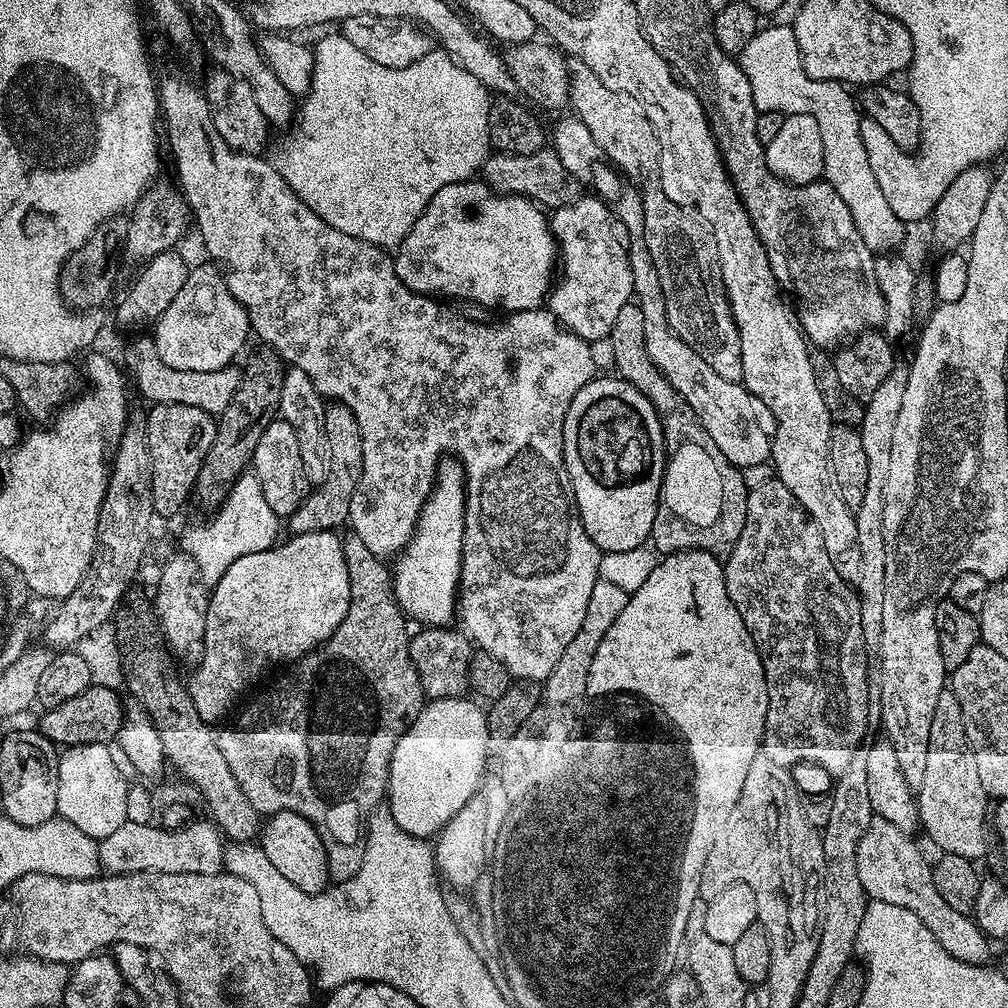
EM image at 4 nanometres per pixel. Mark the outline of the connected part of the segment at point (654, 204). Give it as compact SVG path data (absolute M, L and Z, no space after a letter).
M573 59L570 64L570 108L582 122L586 122L586 130L590 130L594 142L598 142L603 159L619 169L631 181L637 193L640 191L638 199L641 202L642 225L644 224L642 238L646 242L650 262L654 262L654 270L662 282L662 294L666 294L666 318L670 330L674 330L678 339L686 342L690 350L694 350L694 354L698 354L698 358L702 358L702 362L706 362L706 366L714 370L714 374L722 374L722 378L727 380L743 381L740 335L728 305L714 238L689 209L666 198L666 190L662 190L660 181L660 143L656 137L656 127L648 121L648 115L644 113L640 101L625 92L610 90L610 86L606 86L606 82L602 82L602 78L598 78L598 74L590 70L590 66Z

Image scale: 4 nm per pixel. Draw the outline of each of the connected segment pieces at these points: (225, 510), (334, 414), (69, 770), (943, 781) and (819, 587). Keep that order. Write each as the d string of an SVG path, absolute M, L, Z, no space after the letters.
M245 470L233 480L222 503L209 516L212 517L201 524L190 525L179 545L186 555L198 562L198 570L208 586L216 584L222 574L230 570L232 563L238 562L238 558L246 558L246 554L258 554L272 547L277 543L279 536L276 535L280 528L282 532L281 517L276 516L274 510L270 510L266 497L262 495L262 486L256 473L251 470Z
M332 402L325 407L323 449L328 461L326 478L305 498L302 506L287 517L286 528L293 536L307 532L331 532L348 524L350 498L358 486L358 478L362 478L362 434L354 414L342 403Z
M79 744L73 748L65 747L59 753L56 765L58 766L58 806L56 811L59 819L69 820L82 834L92 840L101 842L108 835L113 834L125 820L128 819L126 794L130 784L126 776L119 772L118 767L110 756L108 744Z
M945 686L934 705L934 719L930 721L930 750L926 750L926 782L918 790L918 811L923 835L928 835L940 847L941 853L958 854L958 858L979 861L990 840L990 798L978 782L978 766L966 738L966 722L962 718L962 706L954 698L951 687Z
M772 479L770 482L762 482L762 486L751 489L748 493L748 501L746 502L746 526L742 526L742 535L739 536L738 542L734 546L734 550L723 561L724 577L726 578L726 594L730 594L730 602L734 602L734 606L738 606L738 614L742 614L742 622L746 622L746 630L750 630L750 638L754 638L754 646L758 650L758 654L762 658L762 670L766 674L766 694L768 701L766 702L766 722L764 723L764 742L762 745L762 754L770 762L778 762L778 766L791 769L794 764L802 762L814 762L818 766L822 766L832 777L843 775L850 766L850 762L854 758L854 754L861 751L860 743L864 740L864 735L868 732L868 652L869 645L864 643L864 635L862 634L862 610L860 609L860 597L856 594L853 585L847 584L842 578L842 574L838 574L838 570L834 570L834 562L830 562L830 554L826 554L826 545L822 543L822 534L818 534L818 526L814 526L814 522L808 516L808 511L796 501L794 494L790 494L790 490L786 490L786 486L778 479Z

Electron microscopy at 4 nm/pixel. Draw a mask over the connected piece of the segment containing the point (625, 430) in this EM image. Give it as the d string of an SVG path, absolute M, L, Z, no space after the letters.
M600 374L591 380L578 394L574 394L574 402L570 402L570 410L566 410L566 422L564 423L564 461L568 477L572 483L572 493L576 499L576 509L580 515L582 526L586 534L594 542L594 546L600 548L601 553L617 552L618 550L634 550L641 547L651 537L652 527L656 511L660 505L660 483L664 481L664 466L666 463L666 441L664 438L664 427L660 421L660 416L656 413L656 407L630 382L620 379L615 374Z

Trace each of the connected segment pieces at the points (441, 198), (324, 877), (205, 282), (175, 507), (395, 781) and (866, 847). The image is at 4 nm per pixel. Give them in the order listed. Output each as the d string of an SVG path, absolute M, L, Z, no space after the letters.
M473 178L442 186L442 190L438 190L438 194L434 194L434 198L430 198L426 210L422 210L418 222L414 222L410 234L406 234L406 238L401 242L394 256L394 263L396 266L396 277L411 292L418 292L421 296L431 296L433 298L448 298L444 296L453 296L454 299L460 300L459 302L480 304L486 310L505 308L503 311L511 314L514 312L529 312L531 308L541 307L547 301L549 291L554 284L554 273L558 268L558 249L556 246L556 237L552 234L549 217L541 205L537 204L535 200L529 200L527 196L490 194L487 184Z
M276 810L272 817L265 819L258 843L264 849L266 858L274 865L274 870L282 874L292 885L298 886L306 894L316 895L329 887L328 855L324 840L316 827L304 815L295 810Z
M207 263L189 271L182 290L154 324L158 358L174 370L222 370L235 361L248 336L250 340L246 310L224 285L221 269Z
M152 404L149 409L146 412L144 429L148 435L148 450L150 452L150 466L152 467L152 510L157 517L176 516L183 510L188 496L190 500L193 495L196 479L202 470L202 462L216 437L218 420L213 413L198 410L198 406Z
M468 699L425 703L418 718L408 725L394 746L392 761L388 764L386 804L394 822L398 822L406 834L435 837L481 787L490 745L488 718L475 699Z
M879 818L873 819L872 825L868 828L866 835L864 835L863 851L865 853L880 852L885 848L888 851L888 860L876 860L873 864L867 864L867 862L860 863L858 874L862 882L862 890L868 895L869 900L891 902L894 906L902 906L906 910L918 914L918 918L922 918L922 922L934 934L934 938L940 940L942 950L946 950L954 958L958 958L967 964L987 965L991 961L988 959L992 956L993 945L988 937L984 935L982 929L976 925L975 919L969 913L953 910L947 902L942 902L942 894L938 894L938 890L934 886L932 864L930 860L924 857L923 850L912 840L915 839L909 833L898 830L898 826L890 826L890 822Z

